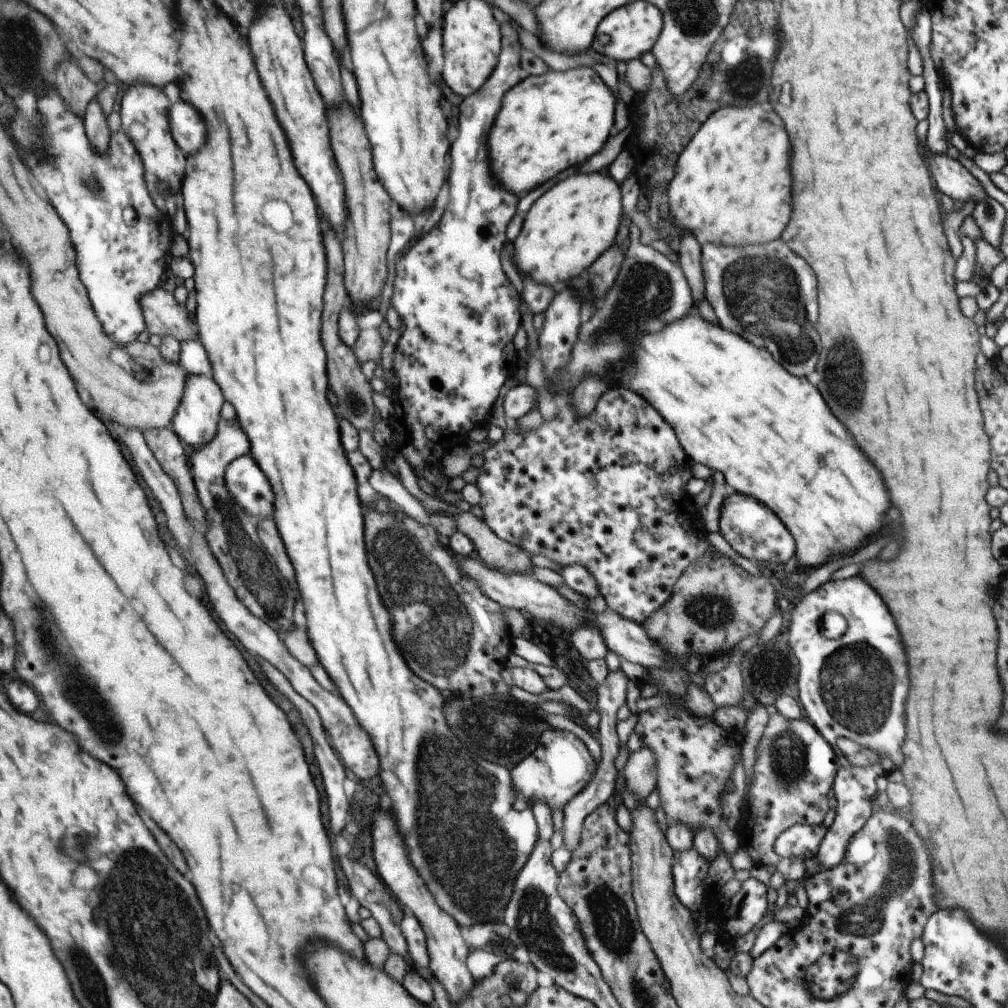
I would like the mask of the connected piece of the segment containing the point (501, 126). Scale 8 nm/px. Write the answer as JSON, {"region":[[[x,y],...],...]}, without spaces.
{"region":[[[577,67],[564,72],[549,70],[541,76],[529,76],[521,80],[505,92],[501,108],[491,126],[491,146],[487,142],[487,148],[495,178],[503,184],[503,188],[519,194],[555,178],[559,172],[571,166],[585,162],[603,148],[605,140],[612,133],[613,110],[615,98],[611,90],[590,67]]]}

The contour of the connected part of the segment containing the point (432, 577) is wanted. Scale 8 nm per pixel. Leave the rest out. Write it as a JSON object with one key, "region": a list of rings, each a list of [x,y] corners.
{"region":[[[367,508],[367,554],[371,554],[371,570],[375,570],[375,578],[379,578],[379,594],[383,594],[383,602],[395,610],[395,642],[399,642],[399,650],[403,650],[403,658],[411,662],[415,674],[423,674],[427,682],[435,682],[439,690],[460,692],[469,697],[509,692],[509,686],[501,680],[501,668],[511,652],[511,634],[501,618],[500,604],[487,598],[479,586],[461,572],[455,558],[437,542],[435,526],[423,526],[401,509],[393,508],[381,514]]]}

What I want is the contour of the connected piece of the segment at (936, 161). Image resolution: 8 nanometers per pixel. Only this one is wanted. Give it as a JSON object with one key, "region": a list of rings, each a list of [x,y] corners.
{"region":[[[925,147],[925,158],[931,174],[934,175],[935,186],[941,194],[962,203],[971,200],[973,204],[977,204],[979,200],[983,202],[983,198],[987,198],[977,179],[956,160],[946,154],[943,156],[931,154],[927,152],[927,147]]]}

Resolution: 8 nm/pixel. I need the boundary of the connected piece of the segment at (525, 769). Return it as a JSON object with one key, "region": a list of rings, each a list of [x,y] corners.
{"region":[[[545,730],[539,738],[537,748],[510,770],[510,786],[515,795],[512,805],[515,810],[529,808],[533,802],[541,802],[549,810],[563,810],[575,794],[581,794],[589,780],[597,772],[597,762],[589,756],[585,744],[567,730]]]}

